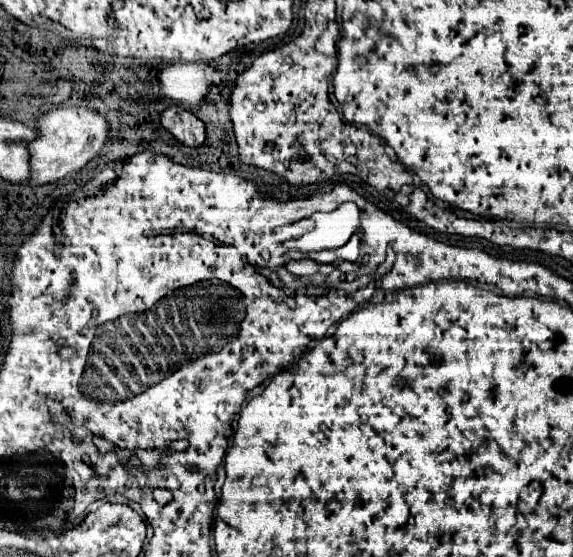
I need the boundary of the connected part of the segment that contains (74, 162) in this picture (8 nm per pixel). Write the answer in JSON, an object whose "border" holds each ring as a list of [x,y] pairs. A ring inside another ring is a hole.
{"border":[[[50,107],[36,119],[36,139],[28,145],[30,179],[28,185],[46,185],[72,171],[86,167],[86,163],[104,147],[108,139],[108,123],[104,115],[86,107]]]}

